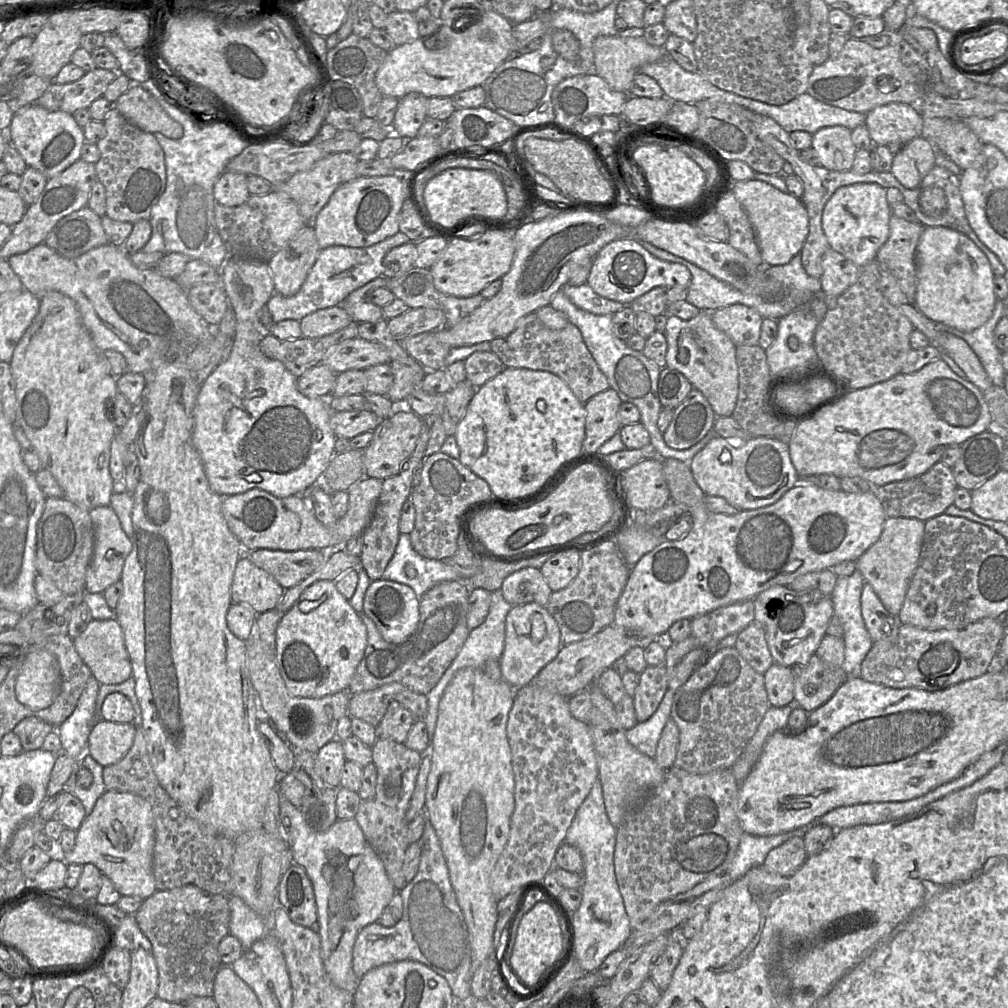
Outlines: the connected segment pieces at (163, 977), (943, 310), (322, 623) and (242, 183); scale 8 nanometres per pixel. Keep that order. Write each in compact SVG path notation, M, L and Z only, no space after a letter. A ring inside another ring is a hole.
M191 884L157 890L134 915L152 944L159 974L157 997L171 1003L185 1003L192 997L213 997L215 977L223 966L218 946L229 934L229 896L210 894Z
M924 227L915 252L917 307L932 321L972 332L992 316L997 297L994 273L985 254L966 235L951 228Z
M333 580L309 585L286 611L276 629L276 661L289 693L322 698L348 690L367 646L367 628Z
M224 171L214 185L214 198L226 207L240 206L251 196L247 176L240 172Z

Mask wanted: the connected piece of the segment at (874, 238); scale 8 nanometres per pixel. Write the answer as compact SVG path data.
M855 183L838 188L826 203L822 214L822 228L830 247L858 267L863 267L876 258L878 250L889 238L891 209L886 198L886 189L876 183Z

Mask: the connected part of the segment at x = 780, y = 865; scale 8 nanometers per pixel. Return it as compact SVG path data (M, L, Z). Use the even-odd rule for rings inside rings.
M795 836L773 848L766 856L762 867L768 872L789 877L803 865L807 858L803 837Z

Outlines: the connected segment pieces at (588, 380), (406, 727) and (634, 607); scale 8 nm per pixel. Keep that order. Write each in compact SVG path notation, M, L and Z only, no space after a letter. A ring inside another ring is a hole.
M532 312L521 318L508 336L496 338L490 345L505 368L527 368L554 373L567 383L583 404L610 388L607 377L586 346L580 330L571 322L564 329L553 330L545 326L537 314Z
M393 700L389 703L383 719L377 726L378 736L404 743L415 721L415 717L409 710Z
M668 458L663 460L663 469L670 490L671 500L682 504L687 508L687 513L693 518L693 527L688 534L679 540L669 541L663 539L656 548L644 555L634 566L630 567L627 584L616 604L613 624L629 631L637 631L641 634L641 637L655 637L663 638L663 640L665 640L669 628L678 620L692 620L720 607L746 600L754 600L761 592L777 585L788 586L793 580L803 574L824 569L832 569L835 565L843 561L857 561L857 559L880 538L887 519L884 508L877 498L874 489L865 493L849 493L843 490L826 490L815 484L805 484L800 482L788 490L772 505L755 510L741 510L734 515L715 513L707 507L705 502L706 494L695 481L688 464L674 458Z

